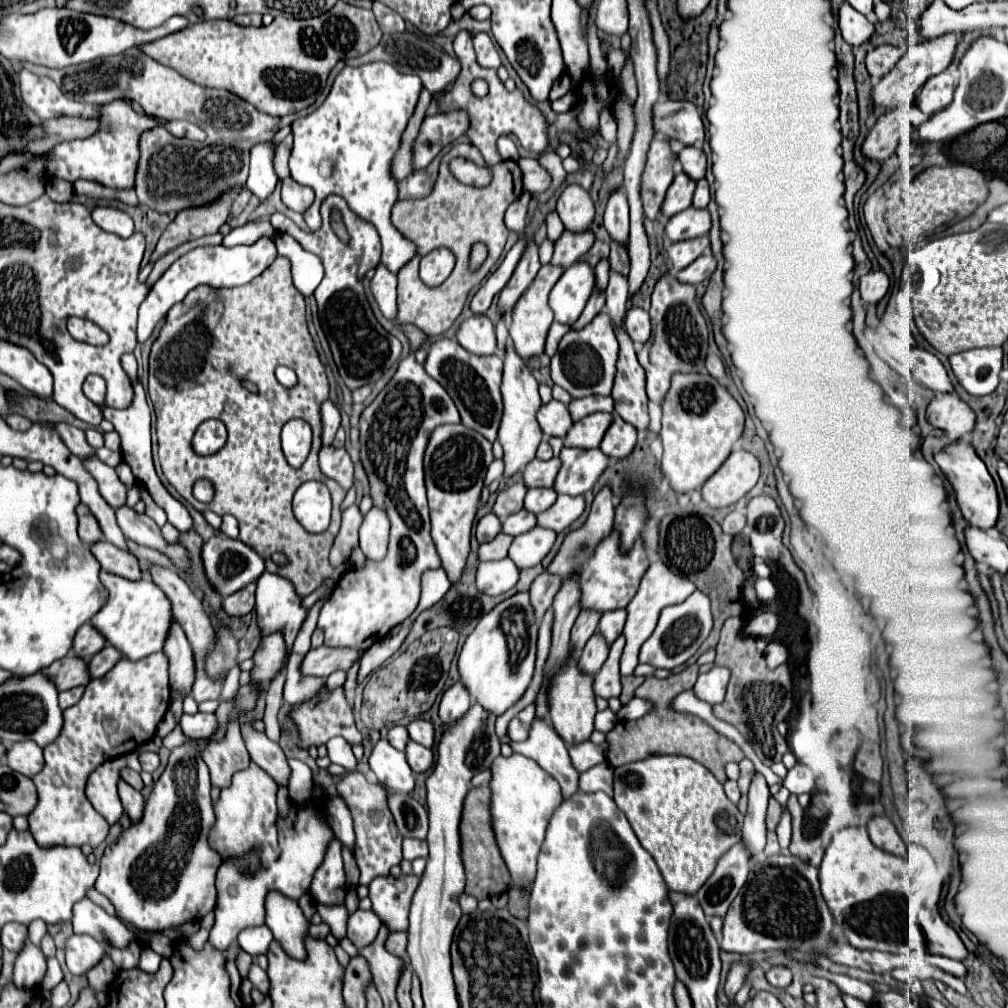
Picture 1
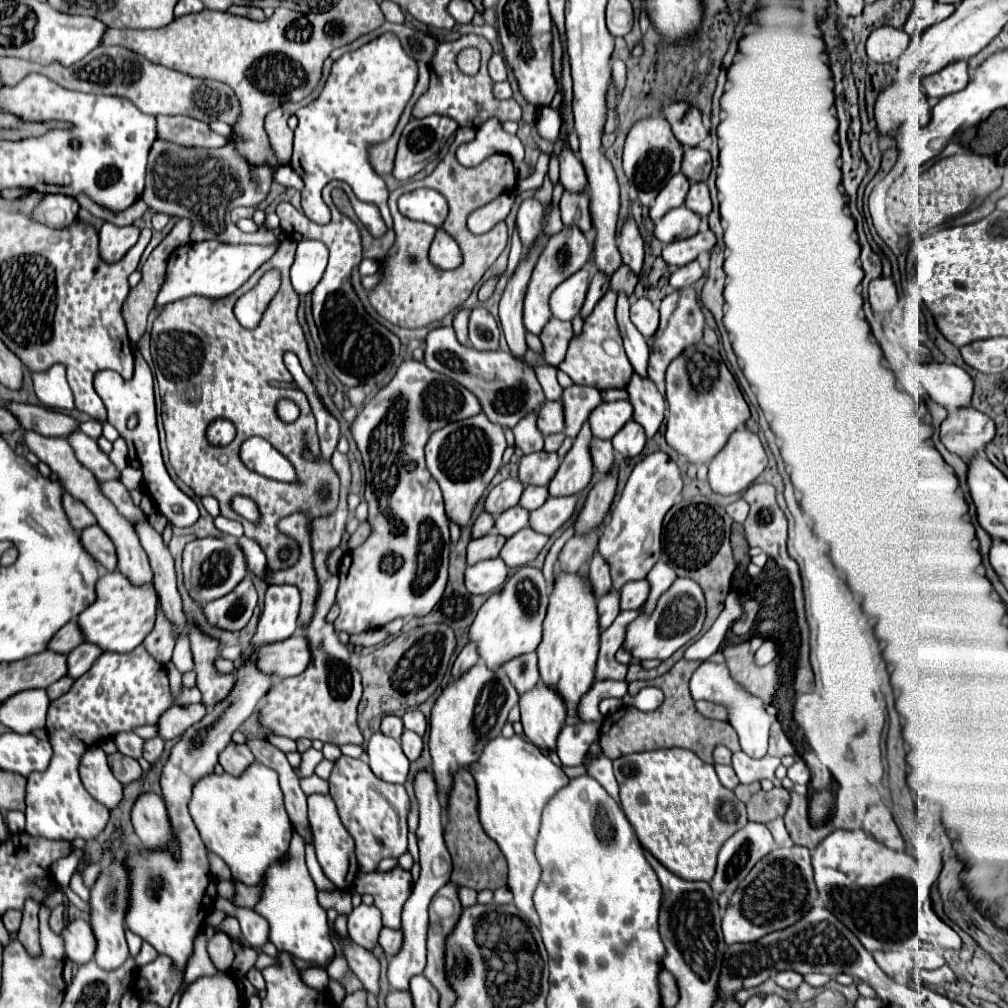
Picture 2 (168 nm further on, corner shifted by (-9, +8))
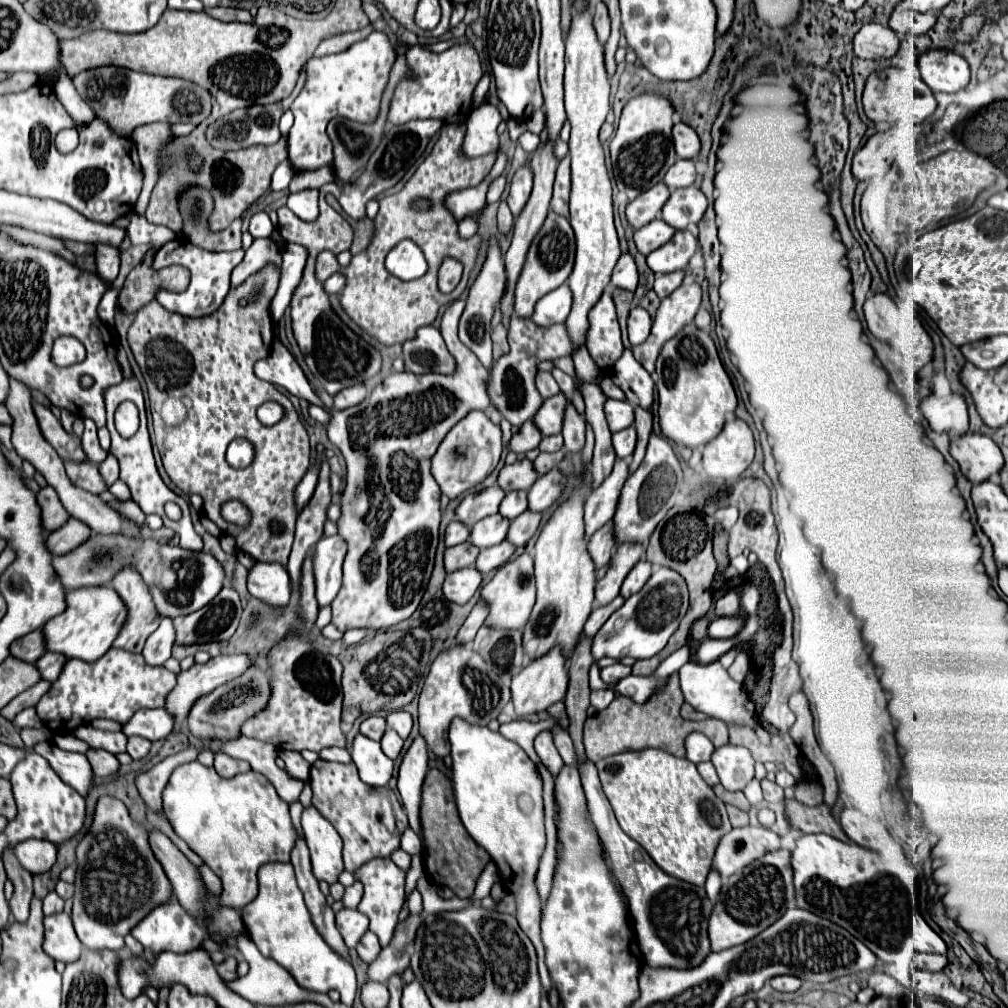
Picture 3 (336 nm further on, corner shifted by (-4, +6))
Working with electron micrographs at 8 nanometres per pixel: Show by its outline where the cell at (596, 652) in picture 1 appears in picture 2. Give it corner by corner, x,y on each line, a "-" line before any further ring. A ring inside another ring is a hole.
609,590
607,594
603,594
599,598
599,624
601,624
601,630
605,630
607,626
611,626
611,622
615,620
615,616
619,614
619,590

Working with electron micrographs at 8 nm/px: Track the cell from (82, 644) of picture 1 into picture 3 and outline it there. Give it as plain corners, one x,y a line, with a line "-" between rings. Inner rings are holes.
34,630
30,632
30,636
24,636
22,640
18,640
18,644
14,644
12,656
22,658
26,662
36,662
38,658
42,658
42,654
46,654
46,638
44,632

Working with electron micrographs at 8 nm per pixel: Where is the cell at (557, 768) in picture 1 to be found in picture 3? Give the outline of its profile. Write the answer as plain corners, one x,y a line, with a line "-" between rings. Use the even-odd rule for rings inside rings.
558,648
550,650
546,656
534,660
530,666
526,666
520,674
512,678
512,704
518,718
534,716
540,712
546,712
552,704
564,700
568,688
568,676
566,676
566,660
560,656

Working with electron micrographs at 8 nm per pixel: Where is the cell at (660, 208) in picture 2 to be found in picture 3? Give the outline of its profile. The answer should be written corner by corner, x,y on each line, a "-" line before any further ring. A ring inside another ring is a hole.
660,182
648,192
644,192
642,196
638,196
636,200
632,200
626,208
626,216
628,216
628,222
634,226
634,230
658,218
668,198
670,198
670,188
664,182

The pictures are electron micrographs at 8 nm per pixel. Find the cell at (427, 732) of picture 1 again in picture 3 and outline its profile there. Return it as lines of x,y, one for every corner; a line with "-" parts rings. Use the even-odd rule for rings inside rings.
398,710
398,712
392,712
390,716
386,716
386,722
388,722
388,728
396,730
404,740
410,736
412,732
412,726
414,726
414,720
408,712
404,710

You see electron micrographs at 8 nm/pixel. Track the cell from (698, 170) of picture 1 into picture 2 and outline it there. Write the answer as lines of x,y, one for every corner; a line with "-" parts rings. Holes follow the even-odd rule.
685,148
681,172
687,176
689,184
705,182
711,172
711,154
701,148

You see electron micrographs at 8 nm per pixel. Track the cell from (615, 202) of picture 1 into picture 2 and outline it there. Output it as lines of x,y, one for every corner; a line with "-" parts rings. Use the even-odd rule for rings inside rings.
629,218
623,226
619,236
619,252
623,256
623,264
627,264
633,274
639,274
643,266
643,240
633,218

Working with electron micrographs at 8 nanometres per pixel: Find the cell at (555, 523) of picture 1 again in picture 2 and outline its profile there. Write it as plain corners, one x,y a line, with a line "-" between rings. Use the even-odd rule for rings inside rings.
577,496
549,498
541,508
529,514
529,528
539,534
547,534
547,536
553,534
567,520
571,520
575,512
575,504
577,504

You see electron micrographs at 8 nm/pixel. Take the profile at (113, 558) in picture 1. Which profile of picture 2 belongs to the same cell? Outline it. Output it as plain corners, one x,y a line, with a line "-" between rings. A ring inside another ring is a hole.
97,524
87,526
87,530
81,532
81,542
83,542
83,548
87,550
87,554
91,554
97,564
101,564
107,570
117,568
113,542
109,540
109,536

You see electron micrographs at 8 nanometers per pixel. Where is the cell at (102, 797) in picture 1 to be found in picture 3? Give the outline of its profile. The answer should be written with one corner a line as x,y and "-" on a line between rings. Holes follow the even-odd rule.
40,742
34,746
34,752
44,756
54,772
68,784
72,786
78,794
84,798
90,794
94,788
94,770
86,758
86,754
80,752
64,752
56,744
50,742

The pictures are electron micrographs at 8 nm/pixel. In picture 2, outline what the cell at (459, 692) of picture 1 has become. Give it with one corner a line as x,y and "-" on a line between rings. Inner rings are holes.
467,642
463,646
463,650
459,652
455,664
453,664
453,678
459,678
465,670
469,670
473,664
479,662
479,654
477,654
477,646
475,642

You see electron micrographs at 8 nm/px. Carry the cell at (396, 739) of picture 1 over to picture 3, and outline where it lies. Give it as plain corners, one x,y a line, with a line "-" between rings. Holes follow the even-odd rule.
370,716
362,722
360,732
372,740
382,740
384,732
386,732
386,720
382,716

